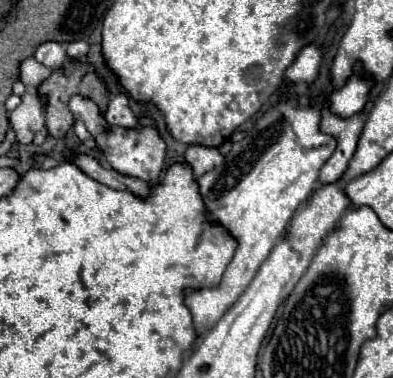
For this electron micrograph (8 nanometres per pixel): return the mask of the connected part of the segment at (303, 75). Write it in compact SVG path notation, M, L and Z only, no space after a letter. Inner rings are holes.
M314 45L304 47L298 53L296 61L286 69L286 79L292 83L300 83L300 81L312 83L318 77L320 61L322 61L322 55L320 55L318 47L314 47Z

